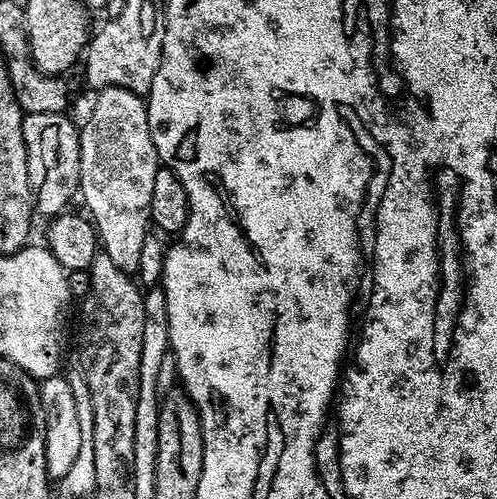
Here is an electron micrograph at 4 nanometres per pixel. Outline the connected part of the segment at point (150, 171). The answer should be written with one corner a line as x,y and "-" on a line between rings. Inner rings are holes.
107,86
96,98
92,118
81,129
80,196
90,210
103,251
118,268
133,275
141,266
142,245
152,226
150,203
160,161
141,95

